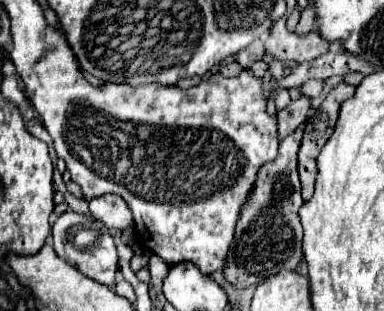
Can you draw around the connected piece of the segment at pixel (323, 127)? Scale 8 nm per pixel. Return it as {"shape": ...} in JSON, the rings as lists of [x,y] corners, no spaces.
{"shape":[[[339,82],[327,98],[321,102],[317,110],[311,110],[307,114],[305,122],[305,134],[299,148],[299,176],[303,184],[303,200],[311,198],[315,178],[317,178],[317,156],[327,142],[327,138],[333,134],[333,126],[339,118],[339,106],[345,98],[355,94],[355,86]]]}

